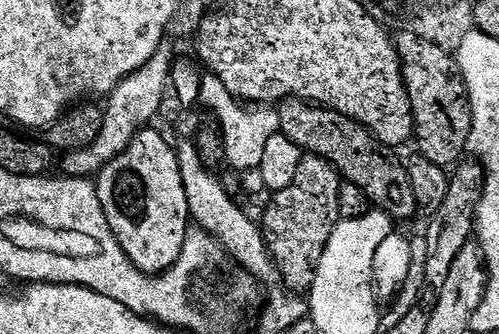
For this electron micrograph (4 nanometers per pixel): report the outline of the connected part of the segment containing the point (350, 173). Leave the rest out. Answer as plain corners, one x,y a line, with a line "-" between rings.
298,97
284,99
278,104
279,130
293,145
309,155
329,161
338,169
346,182
357,185
365,197
378,210
386,211
392,220
411,219
421,208
413,193
404,160
399,160
394,150
386,147
369,129
357,121
332,111
330,107
312,105

